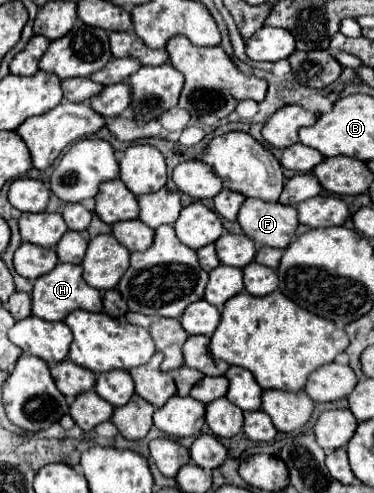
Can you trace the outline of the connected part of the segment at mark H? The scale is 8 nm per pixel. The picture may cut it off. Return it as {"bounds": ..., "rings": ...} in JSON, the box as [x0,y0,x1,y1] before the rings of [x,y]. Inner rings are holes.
{"bounds":[33,262,103,322],"rings":[[[59,262],[49,274],[41,276],[35,280],[33,286],[33,314],[41,320],[49,320],[49,322],[57,322],[57,320],[65,320],[65,316],[73,310],[89,310],[89,312],[101,312],[103,310],[103,298],[101,292],[91,288],[83,276],[81,276],[81,266],[75,264],[63,264]]]}

